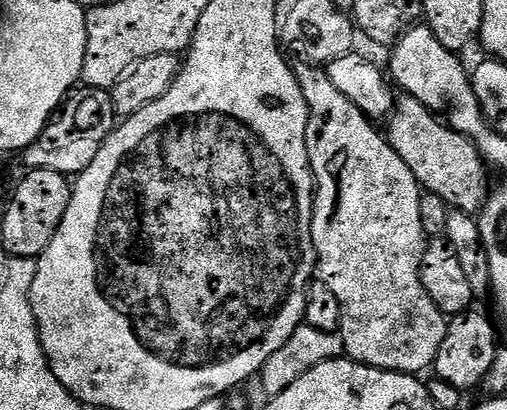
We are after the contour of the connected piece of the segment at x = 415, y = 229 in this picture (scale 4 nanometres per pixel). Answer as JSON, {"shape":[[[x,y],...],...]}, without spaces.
{"shape":[[[303,60],[297,61],[294,66],[296,79],[302,88],[302,96],[308,105],[308,123],[306,124],[306,148],[308,149],[308,164],[312,168],[312,181],[314,183],[314,193],[312,195],[312,243],[316,249],[316,270],[318,278],[325,282],[326,287],[334,292],[335,299],[338,300],[340,309],[340,324],[338,333],[340,339],[344,341],[344,354],[351,358],[353,362],[361,362],[364,366],[373,366],[379,370],[394,370],[398,374],[411,374],[413,376],[423,375],[423,370],[433,365],[436,361],[436,353],[442,348],[442,340],[446,340],[449,319],[430,300],[426,288],[422,288],[420,283],[420,261],[424,255],[426,245],[426,235],[422,228],[422,220],[418,216],[418,204],[422,187],[419,180],[410,172],[406,160],[394,152],[394,148],[386,141],[385,135],[375,130],[373,119],[364,114],[330,80],[327,69],[319,65]]]}

